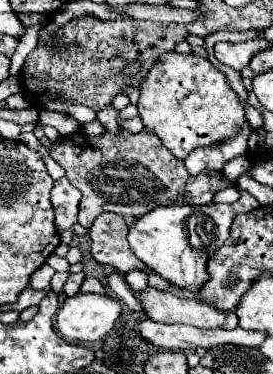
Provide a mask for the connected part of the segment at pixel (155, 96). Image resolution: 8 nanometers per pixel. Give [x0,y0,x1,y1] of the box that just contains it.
[138,52,246,160]

